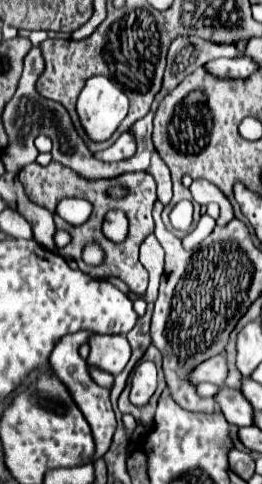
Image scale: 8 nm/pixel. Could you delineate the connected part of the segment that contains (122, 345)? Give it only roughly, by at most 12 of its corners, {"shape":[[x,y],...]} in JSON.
{"shape":[[92,335],[88,365],[118,375],[128,359],[124,335]]}

